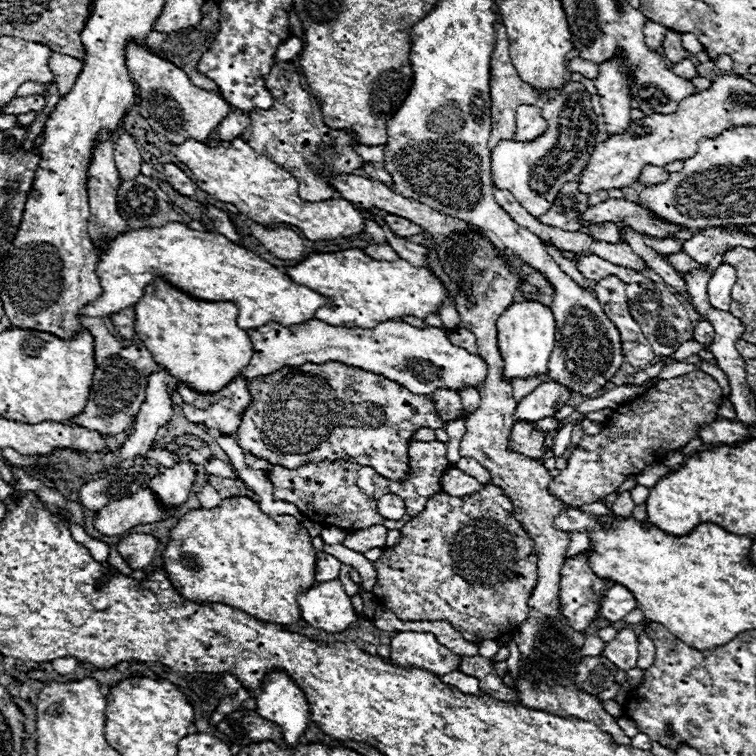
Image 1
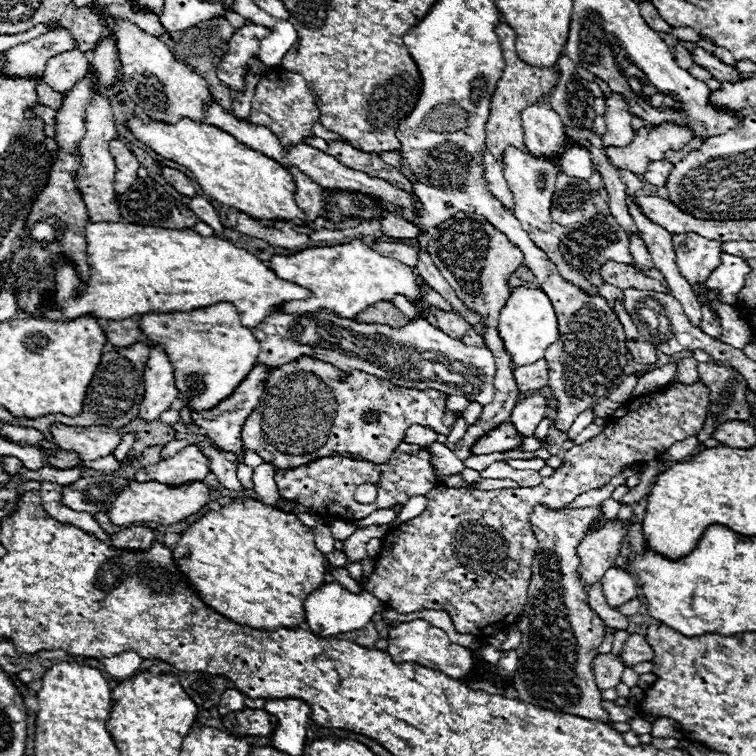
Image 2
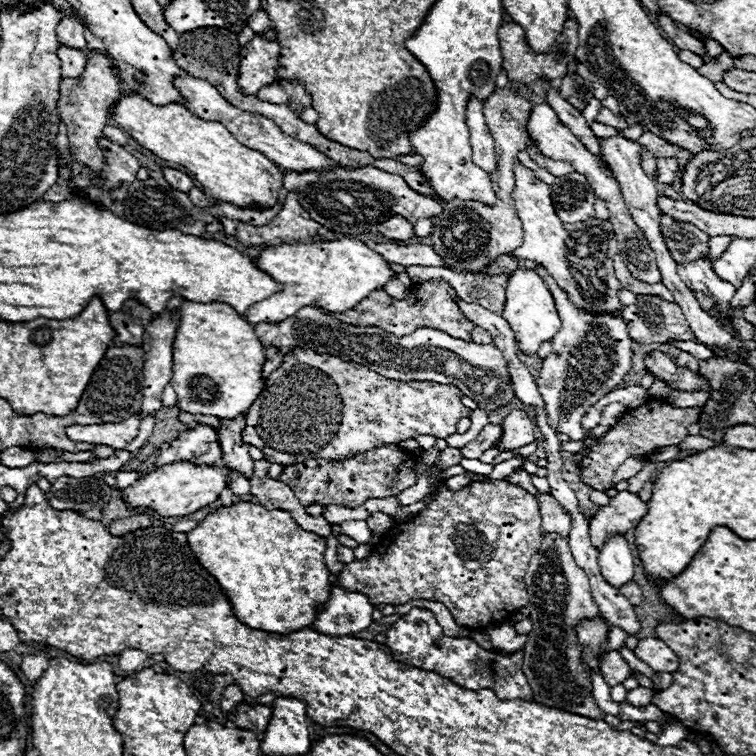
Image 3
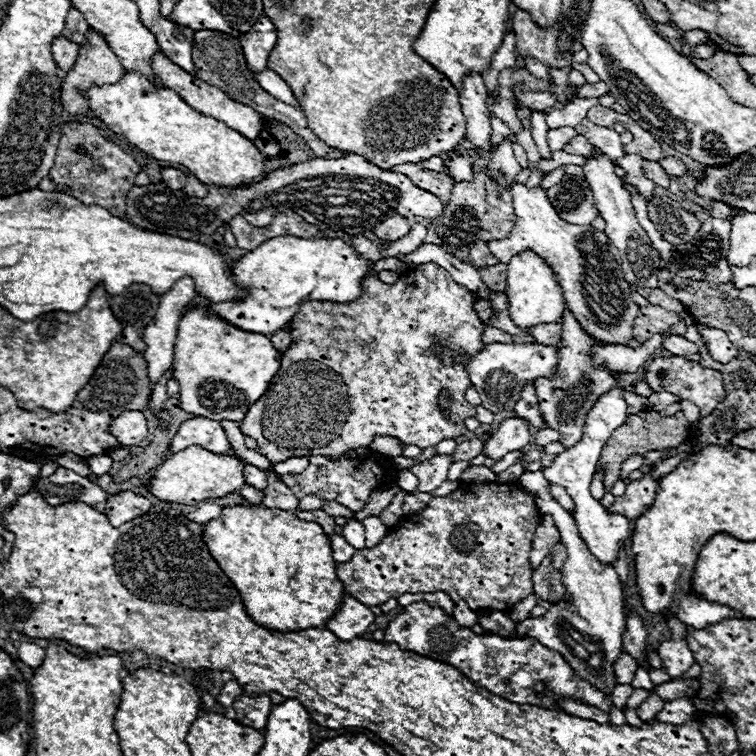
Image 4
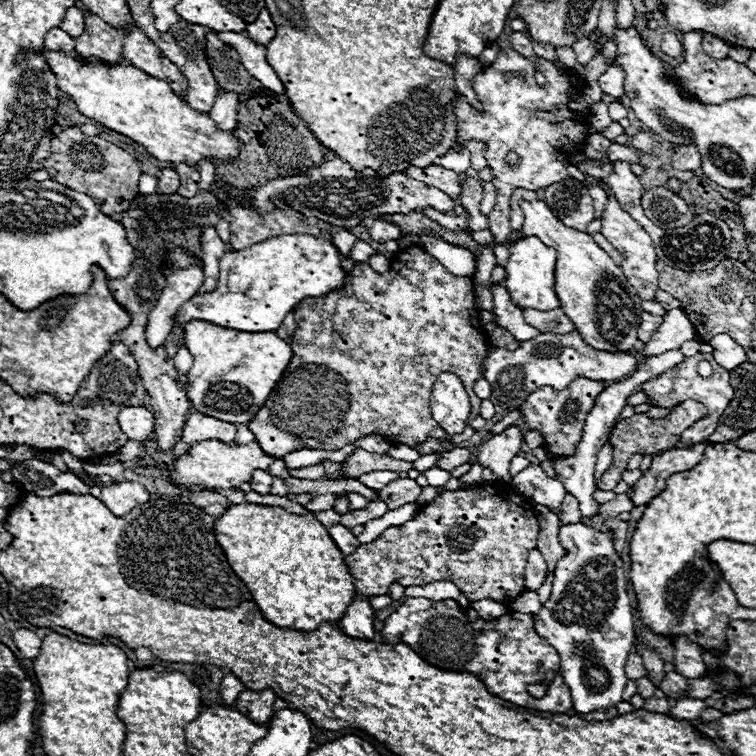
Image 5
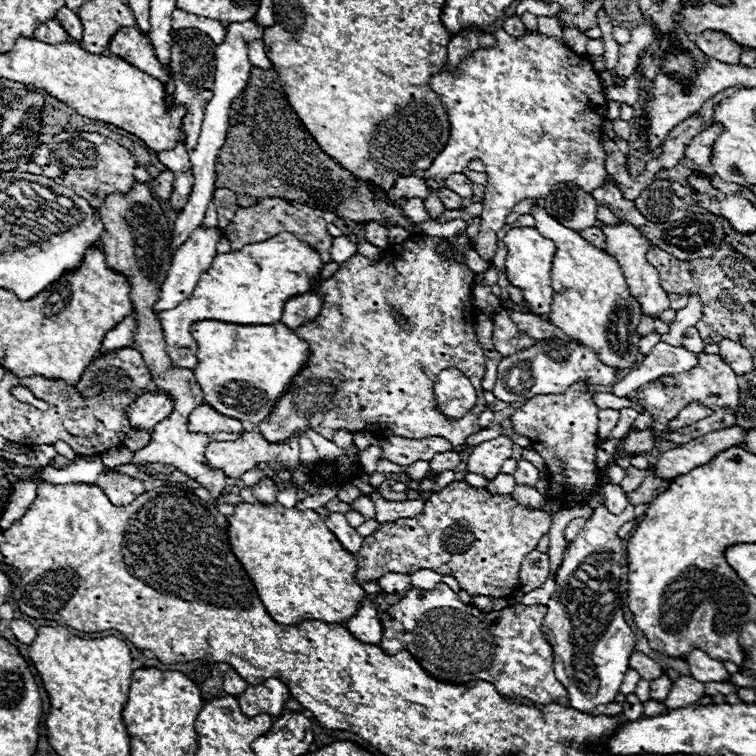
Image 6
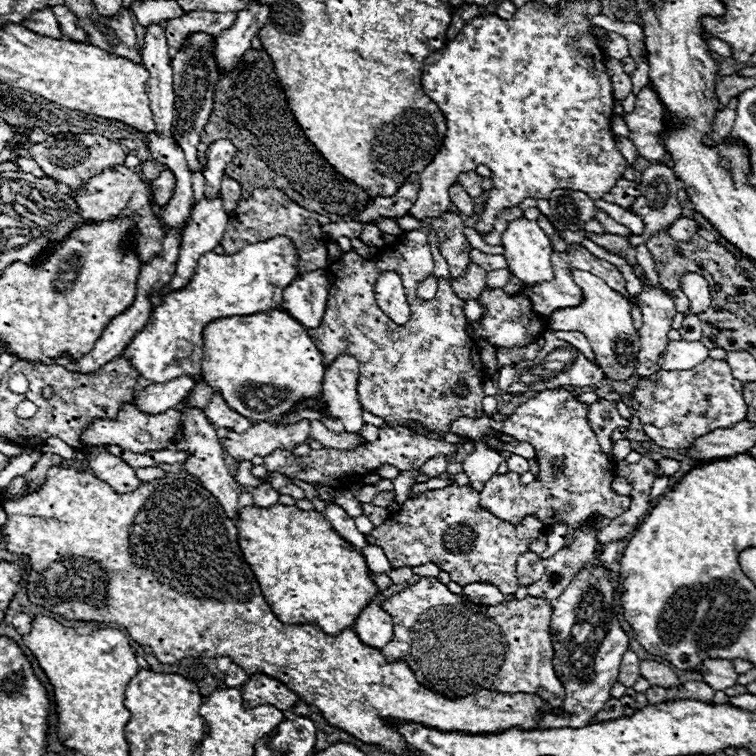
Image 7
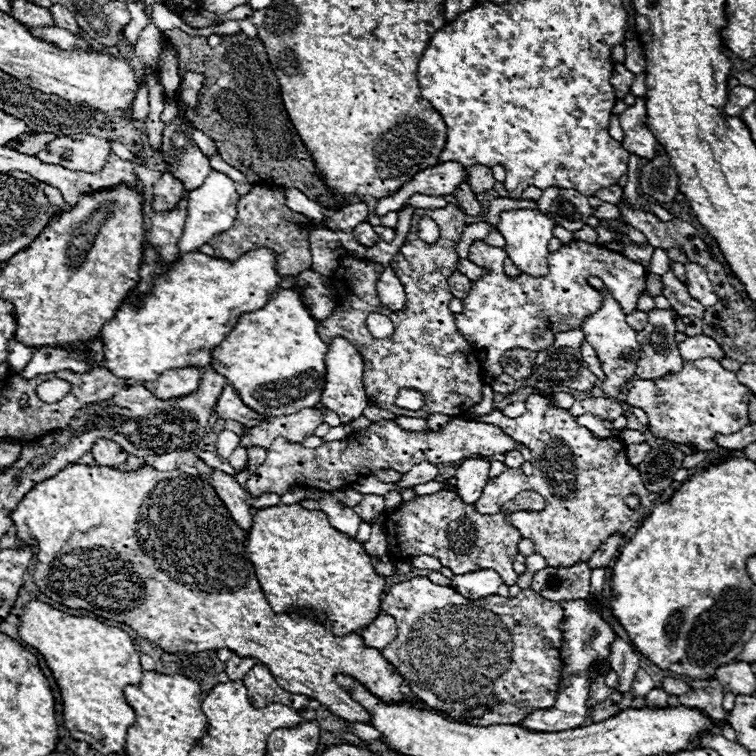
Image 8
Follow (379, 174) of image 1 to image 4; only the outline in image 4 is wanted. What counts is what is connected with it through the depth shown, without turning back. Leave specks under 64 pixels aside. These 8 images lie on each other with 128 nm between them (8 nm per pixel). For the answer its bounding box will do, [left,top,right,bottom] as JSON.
[192,30,454,204]

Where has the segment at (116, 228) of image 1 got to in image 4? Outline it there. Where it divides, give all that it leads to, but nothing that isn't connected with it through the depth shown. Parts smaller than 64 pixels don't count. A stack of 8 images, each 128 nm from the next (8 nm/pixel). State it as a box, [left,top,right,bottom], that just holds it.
[62,28,124,118]

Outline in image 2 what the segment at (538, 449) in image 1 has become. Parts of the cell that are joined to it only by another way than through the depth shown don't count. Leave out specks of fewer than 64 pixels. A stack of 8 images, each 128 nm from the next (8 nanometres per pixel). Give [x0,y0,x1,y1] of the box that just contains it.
[472,424,524,456]

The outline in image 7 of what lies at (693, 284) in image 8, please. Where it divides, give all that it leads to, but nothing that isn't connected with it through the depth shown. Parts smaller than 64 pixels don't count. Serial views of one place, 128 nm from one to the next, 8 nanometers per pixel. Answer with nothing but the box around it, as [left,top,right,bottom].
[682,272,712,316]

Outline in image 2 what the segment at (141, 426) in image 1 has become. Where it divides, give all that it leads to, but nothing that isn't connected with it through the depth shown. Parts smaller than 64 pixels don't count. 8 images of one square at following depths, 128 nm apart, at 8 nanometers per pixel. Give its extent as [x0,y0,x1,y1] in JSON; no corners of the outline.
[138,344,178,420]

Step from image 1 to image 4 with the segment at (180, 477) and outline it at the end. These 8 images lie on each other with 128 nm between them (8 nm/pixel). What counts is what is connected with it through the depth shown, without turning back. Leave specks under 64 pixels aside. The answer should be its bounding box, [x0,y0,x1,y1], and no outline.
[90,416,230,494]

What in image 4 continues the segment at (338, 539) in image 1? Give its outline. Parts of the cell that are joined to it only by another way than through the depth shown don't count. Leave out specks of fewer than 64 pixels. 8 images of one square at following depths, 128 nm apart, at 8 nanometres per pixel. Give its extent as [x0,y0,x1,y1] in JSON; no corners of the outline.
[342,520,366,550]

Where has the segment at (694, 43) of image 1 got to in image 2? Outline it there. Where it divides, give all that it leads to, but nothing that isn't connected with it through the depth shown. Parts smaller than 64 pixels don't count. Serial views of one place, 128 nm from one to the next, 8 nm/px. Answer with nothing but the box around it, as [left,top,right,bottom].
[672,26,700,42]

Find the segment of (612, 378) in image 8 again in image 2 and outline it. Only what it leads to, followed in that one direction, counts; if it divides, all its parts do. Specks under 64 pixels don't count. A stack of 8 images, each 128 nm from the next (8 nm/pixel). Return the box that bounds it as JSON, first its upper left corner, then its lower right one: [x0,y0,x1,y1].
[502,146,632,296]

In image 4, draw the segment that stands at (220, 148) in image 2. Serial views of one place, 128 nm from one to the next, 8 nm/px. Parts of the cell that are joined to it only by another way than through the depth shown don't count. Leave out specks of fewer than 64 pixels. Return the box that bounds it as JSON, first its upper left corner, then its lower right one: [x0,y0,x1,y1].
[82,72,264,188]

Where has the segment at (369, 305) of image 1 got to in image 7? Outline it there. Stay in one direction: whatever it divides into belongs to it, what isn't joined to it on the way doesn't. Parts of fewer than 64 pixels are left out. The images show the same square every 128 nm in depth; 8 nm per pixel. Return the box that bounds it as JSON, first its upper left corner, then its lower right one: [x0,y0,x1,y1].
[122,236,298,382]

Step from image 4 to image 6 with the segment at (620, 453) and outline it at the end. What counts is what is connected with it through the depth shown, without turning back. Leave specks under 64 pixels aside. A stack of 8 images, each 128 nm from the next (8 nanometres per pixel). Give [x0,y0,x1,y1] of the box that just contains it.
[622,402,710,456]

